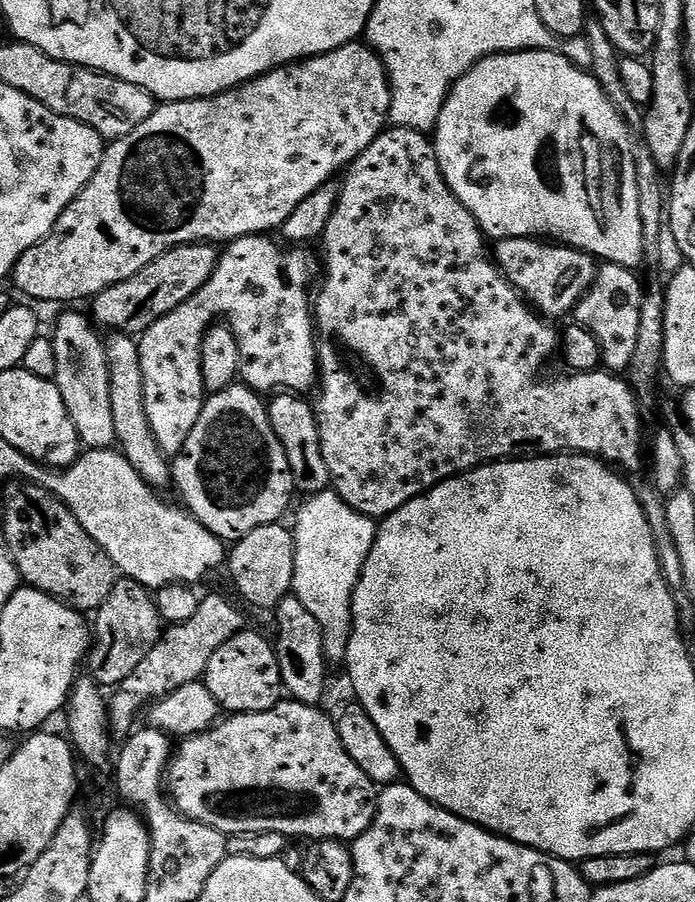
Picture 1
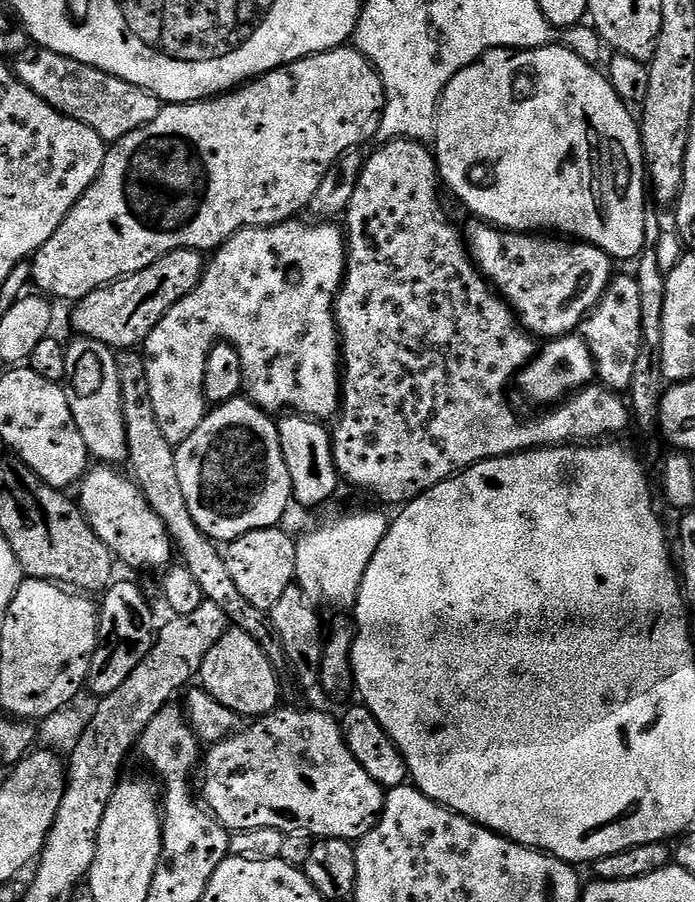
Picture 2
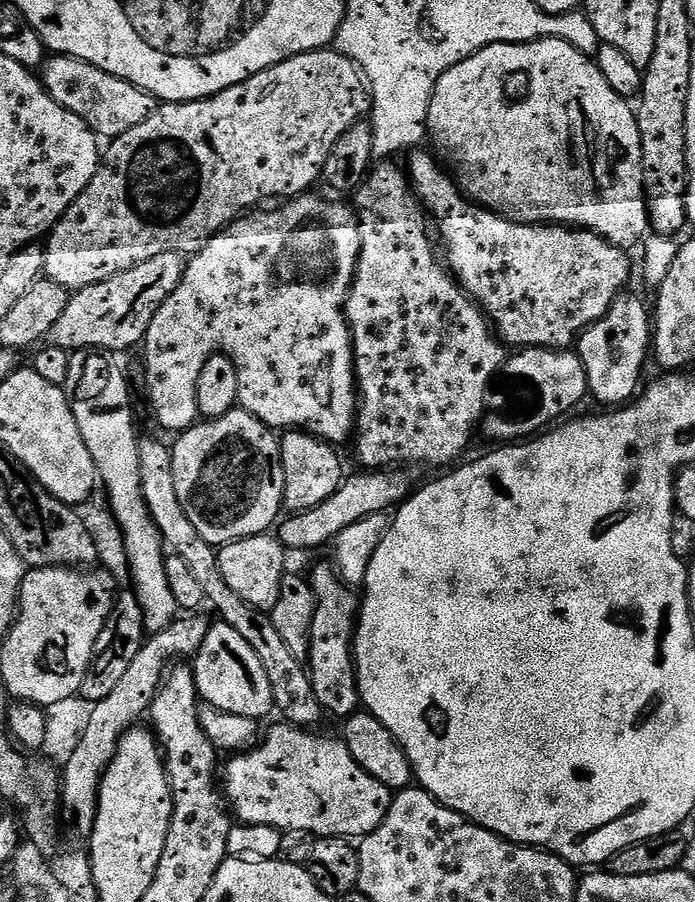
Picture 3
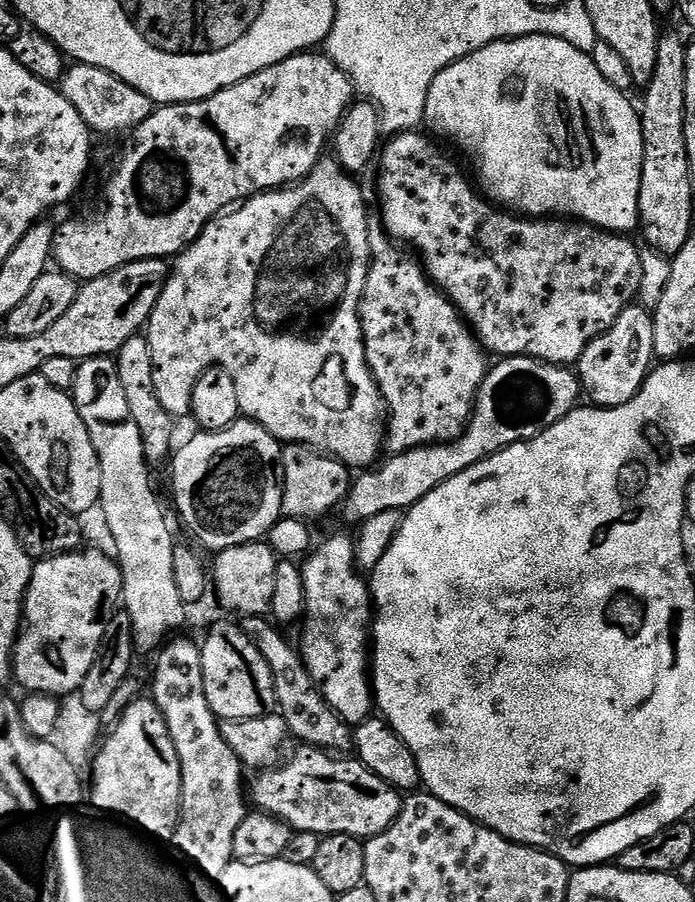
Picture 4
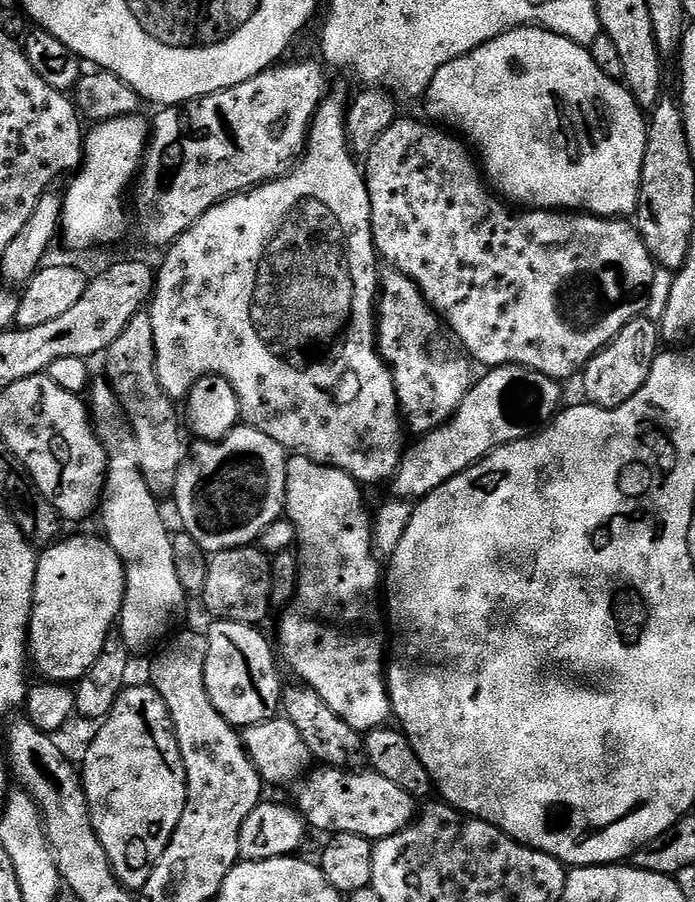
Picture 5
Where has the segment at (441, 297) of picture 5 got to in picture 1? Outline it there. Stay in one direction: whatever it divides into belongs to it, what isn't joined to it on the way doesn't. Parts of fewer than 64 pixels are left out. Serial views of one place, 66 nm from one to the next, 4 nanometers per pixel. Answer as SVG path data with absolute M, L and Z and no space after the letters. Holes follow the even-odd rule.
M540 238L495 241L494 259L503 270L504 277L545 318L557 318L567 312L569 315L590 290L598 267L593 257L578 248L559 242L545 242Z

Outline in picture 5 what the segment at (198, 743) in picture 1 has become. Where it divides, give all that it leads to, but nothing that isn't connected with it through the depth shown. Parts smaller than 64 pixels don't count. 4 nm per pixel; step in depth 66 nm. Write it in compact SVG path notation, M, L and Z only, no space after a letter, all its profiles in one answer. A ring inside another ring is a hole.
M317 767L309 771L295 785L294 807L309 825L321 828L324 834L345 832L362 834L373 842L398 834L408 827L418 815L418 800L415 796L384 778L382 774L365 770L352 772L348 768Z

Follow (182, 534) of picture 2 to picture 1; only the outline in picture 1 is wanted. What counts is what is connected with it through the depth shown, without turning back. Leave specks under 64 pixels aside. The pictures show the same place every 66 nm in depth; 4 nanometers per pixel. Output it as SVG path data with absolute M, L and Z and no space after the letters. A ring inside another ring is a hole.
M109 331L104 340L106 362L109 364L110 401L114 416L115 443L123 452L126 462L142 474L142 478L151 488L164 490L173 483L172 464L169 457L158 446L154 430L150 430L150 418L146 416L146 386L142 382L142 354L135 335L122 331Z

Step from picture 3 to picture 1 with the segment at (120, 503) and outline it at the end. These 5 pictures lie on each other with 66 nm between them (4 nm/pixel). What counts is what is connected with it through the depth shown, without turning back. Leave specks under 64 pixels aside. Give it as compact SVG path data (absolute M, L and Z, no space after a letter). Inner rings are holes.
M66 312L57 320L51 339L54 354L57 355L56 385L78 430L81 443L91 449L113 447L116 441L110 401L109 364L106 362L104 340L95 330L88 316Z

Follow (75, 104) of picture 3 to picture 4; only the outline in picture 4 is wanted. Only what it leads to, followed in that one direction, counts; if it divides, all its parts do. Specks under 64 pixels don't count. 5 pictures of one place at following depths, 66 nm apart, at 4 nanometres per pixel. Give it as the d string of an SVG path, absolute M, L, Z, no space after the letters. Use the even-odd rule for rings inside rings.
M73 63L65 71L63 80L59 81L59 91L64 93L66 102L82 114L82 118L88 123L93 133L105 132L108 136L116 136L119 132L131 133L154 111L154 102L142 94L142 90L134 90L122 78L102 70L98 66Z

